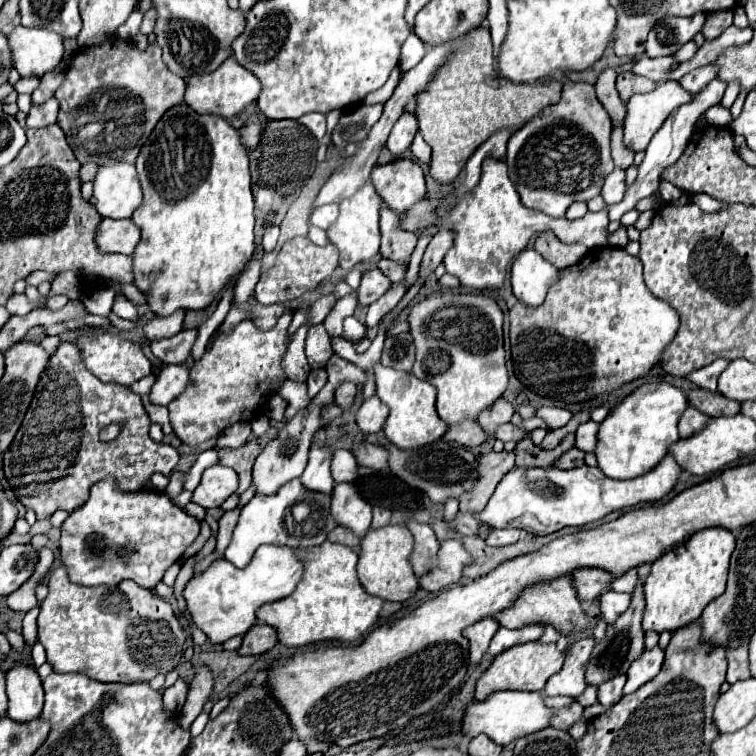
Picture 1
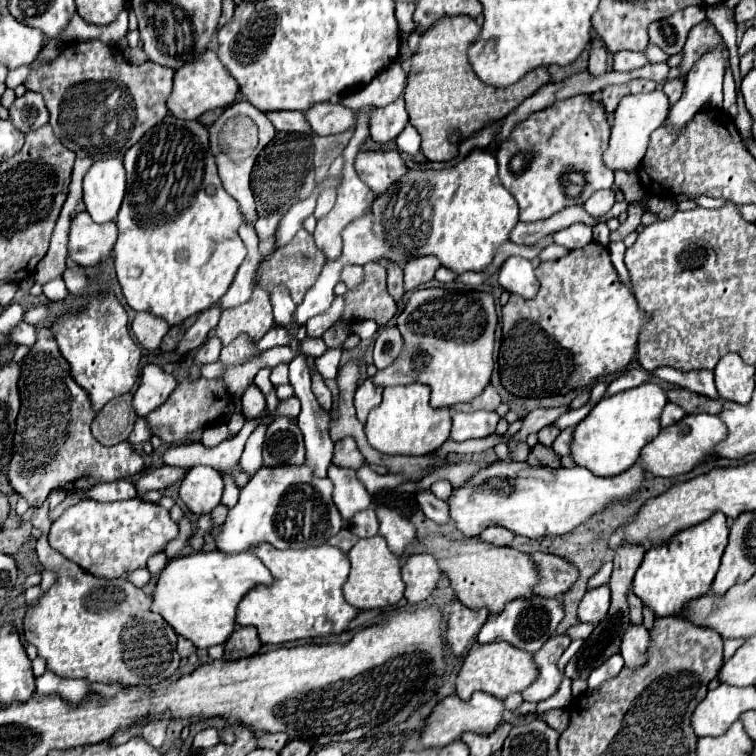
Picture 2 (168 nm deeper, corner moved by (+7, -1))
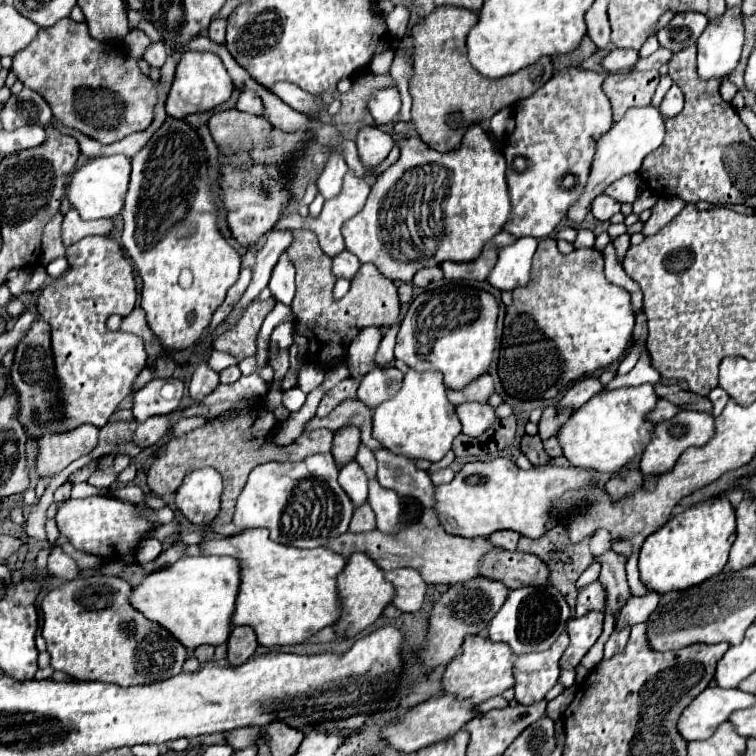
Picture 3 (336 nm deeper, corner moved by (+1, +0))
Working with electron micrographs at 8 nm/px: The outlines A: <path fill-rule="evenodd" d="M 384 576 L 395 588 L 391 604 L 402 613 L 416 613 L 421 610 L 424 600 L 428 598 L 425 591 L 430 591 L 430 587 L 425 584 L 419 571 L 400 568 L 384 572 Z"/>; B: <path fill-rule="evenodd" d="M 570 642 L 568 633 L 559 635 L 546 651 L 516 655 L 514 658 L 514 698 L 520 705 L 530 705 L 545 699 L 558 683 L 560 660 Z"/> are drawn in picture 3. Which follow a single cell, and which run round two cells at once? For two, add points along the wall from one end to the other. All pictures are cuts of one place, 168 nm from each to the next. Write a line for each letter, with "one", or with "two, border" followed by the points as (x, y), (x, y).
A: one
B: one

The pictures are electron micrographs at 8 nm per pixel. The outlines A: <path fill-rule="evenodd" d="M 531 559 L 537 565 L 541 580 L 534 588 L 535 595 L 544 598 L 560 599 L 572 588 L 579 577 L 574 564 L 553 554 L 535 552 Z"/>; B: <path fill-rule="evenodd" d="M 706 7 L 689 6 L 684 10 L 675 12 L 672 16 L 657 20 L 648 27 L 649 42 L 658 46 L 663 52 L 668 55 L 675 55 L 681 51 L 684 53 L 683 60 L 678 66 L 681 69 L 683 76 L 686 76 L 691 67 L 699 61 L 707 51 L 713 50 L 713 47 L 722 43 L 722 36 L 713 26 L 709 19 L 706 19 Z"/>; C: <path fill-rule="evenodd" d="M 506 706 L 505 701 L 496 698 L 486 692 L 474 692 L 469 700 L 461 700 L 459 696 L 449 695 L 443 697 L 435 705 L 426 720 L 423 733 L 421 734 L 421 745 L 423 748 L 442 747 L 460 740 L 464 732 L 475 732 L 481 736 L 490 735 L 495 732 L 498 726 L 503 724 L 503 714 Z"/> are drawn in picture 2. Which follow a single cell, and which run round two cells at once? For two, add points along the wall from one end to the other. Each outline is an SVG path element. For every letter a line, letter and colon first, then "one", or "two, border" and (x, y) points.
A: one
B: two, border (705, 19), (697, 23), (688, 32), (682, 50)
C: one

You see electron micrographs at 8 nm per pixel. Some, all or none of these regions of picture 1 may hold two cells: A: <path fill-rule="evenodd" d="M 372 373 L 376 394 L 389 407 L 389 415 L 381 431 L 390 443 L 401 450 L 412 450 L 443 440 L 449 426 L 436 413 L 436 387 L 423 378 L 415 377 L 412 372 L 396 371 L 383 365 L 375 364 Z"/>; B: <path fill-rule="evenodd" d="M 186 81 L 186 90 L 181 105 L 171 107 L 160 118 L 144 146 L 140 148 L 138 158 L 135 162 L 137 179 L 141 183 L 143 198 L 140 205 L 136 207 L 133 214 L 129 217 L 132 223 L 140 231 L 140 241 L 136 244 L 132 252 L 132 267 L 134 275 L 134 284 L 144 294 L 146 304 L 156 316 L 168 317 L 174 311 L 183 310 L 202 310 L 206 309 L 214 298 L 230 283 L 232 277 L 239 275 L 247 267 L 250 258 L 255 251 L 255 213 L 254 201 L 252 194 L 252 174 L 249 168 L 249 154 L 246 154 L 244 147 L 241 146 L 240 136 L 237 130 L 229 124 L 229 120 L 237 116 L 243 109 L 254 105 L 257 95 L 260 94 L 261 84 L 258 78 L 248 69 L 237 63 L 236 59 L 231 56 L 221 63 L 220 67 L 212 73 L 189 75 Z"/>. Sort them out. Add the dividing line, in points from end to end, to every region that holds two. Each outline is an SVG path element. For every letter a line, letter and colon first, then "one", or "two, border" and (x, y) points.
A: one
B: two, border (182, 102), (197, 113), (216, 114), (224, 116), (228, 120)

